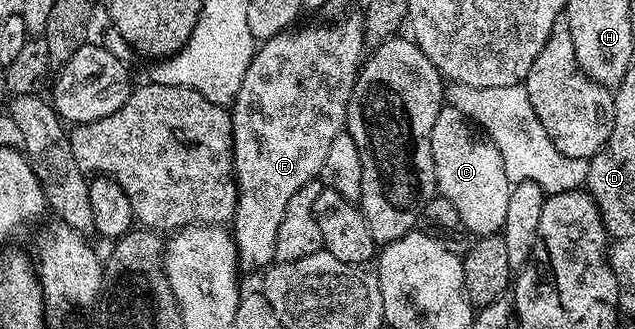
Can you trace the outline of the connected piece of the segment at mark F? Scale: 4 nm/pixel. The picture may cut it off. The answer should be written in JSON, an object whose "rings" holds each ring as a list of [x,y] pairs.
{"rings":[[[337,20],[322,25],[326,26],[310,26],[307,30],[291,28],[284,34],[265,39],[255,49],[248,72],[244,72],[240,92],[234,97],[230,119],[234,133],[234,183],[238,186],[238,199],[232,219],[232,233],[238,249],[238,265],[245,269],[247,266],[250,270],[261,271],[275,261],[274,245],[286,215],[288,200],[292,200],[304,184],[315,181],[321,175],[324,156],[332,140],[343,133],[346,124],[348,100],[360,69],[356,56],[364,56],[364,32],[356,32],[354,24],[341,26]]]}

